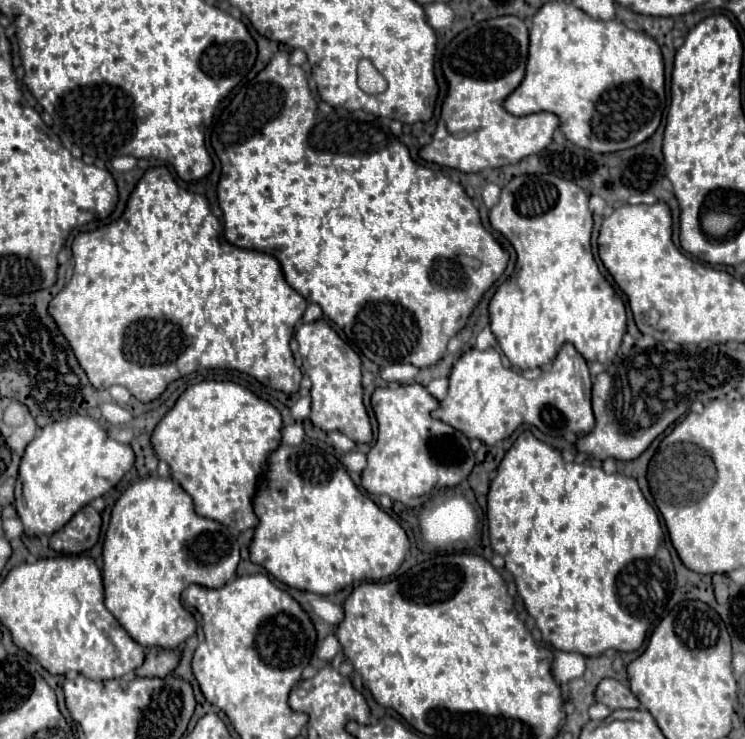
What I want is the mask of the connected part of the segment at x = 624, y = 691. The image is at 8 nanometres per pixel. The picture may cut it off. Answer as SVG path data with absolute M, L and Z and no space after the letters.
M603 679L595 691L595 699L607 705L611 711L615 709L639 709L637 697L629 687L619 683L617 679Z

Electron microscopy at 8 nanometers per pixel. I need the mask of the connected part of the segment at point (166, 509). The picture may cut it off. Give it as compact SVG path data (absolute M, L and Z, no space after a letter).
M145 477L141 481L137 481L135 485L131 485L115 503L113 511L111 511L111 523L109 523L109 529L107 529L107 535L105 535L105 545L103 545L103 579L105 579L105 605L107 609L115 615L115 619L125 627L125 631L141 645L145 647L165 647L165 649L175 649L179 647L181 643L185 643L187 637L195 635L195 617L183 607L181 603L181 593L187 585L191 583L197 583L197 585L205 585L205 587L223 587L233 575L235 575L235 569L237 569L237 563L239 563L239 543L237 543L237 535L233 535L233 531L219 523L219 521L213 521L213 519L205 519L201 515L195 513L193 509L193 499L179 487L173 483L171 477Z

